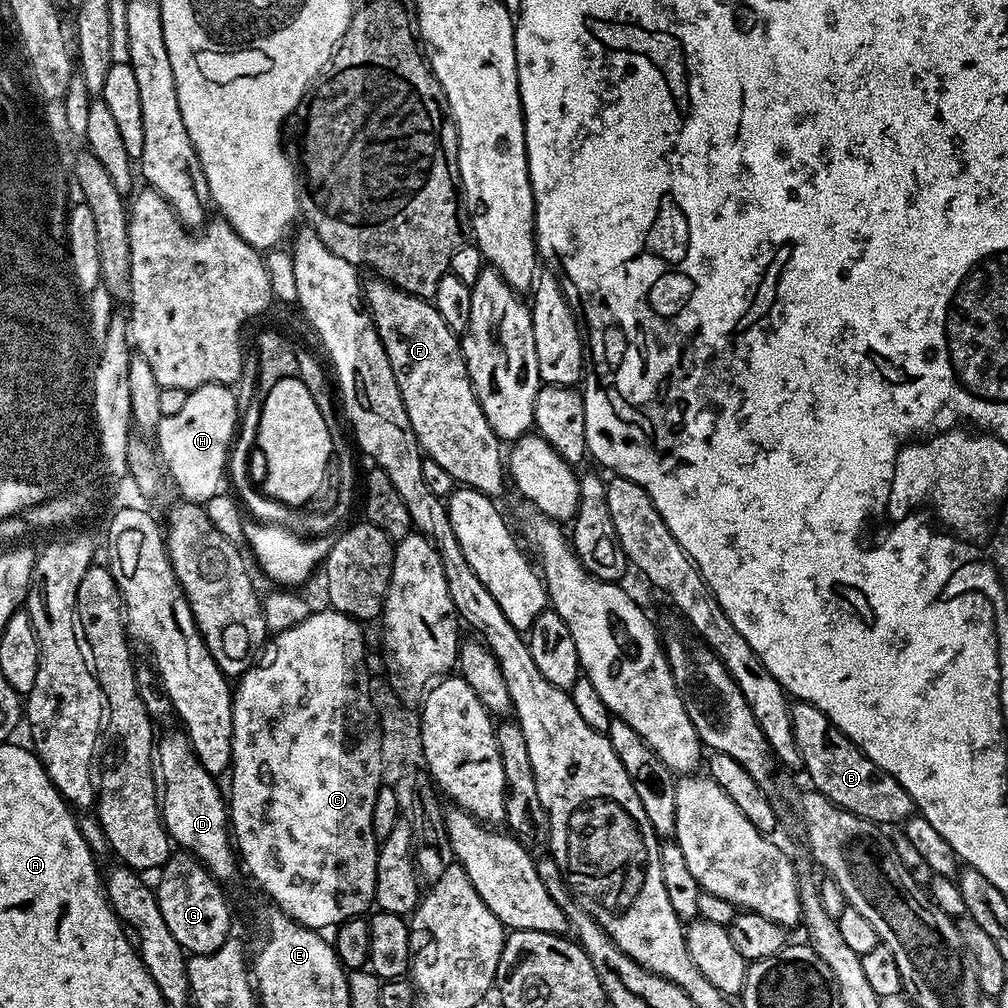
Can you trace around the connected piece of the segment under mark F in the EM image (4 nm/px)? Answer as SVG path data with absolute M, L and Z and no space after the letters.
M372 278L362 291L368 312L394 370L410 426L423 455L438 462L457 485L500 498L506 484L506 452L472 389L457 333L442 322L435 303L411 296L388 280Z

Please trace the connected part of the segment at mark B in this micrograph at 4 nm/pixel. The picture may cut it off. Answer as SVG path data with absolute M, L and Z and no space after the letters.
M793 703L792 725L803 771L808 771L811 787L830 803L881 826L903 825L913 815L914 805L908 791L890 773L879 768L822 710L813 704Z

